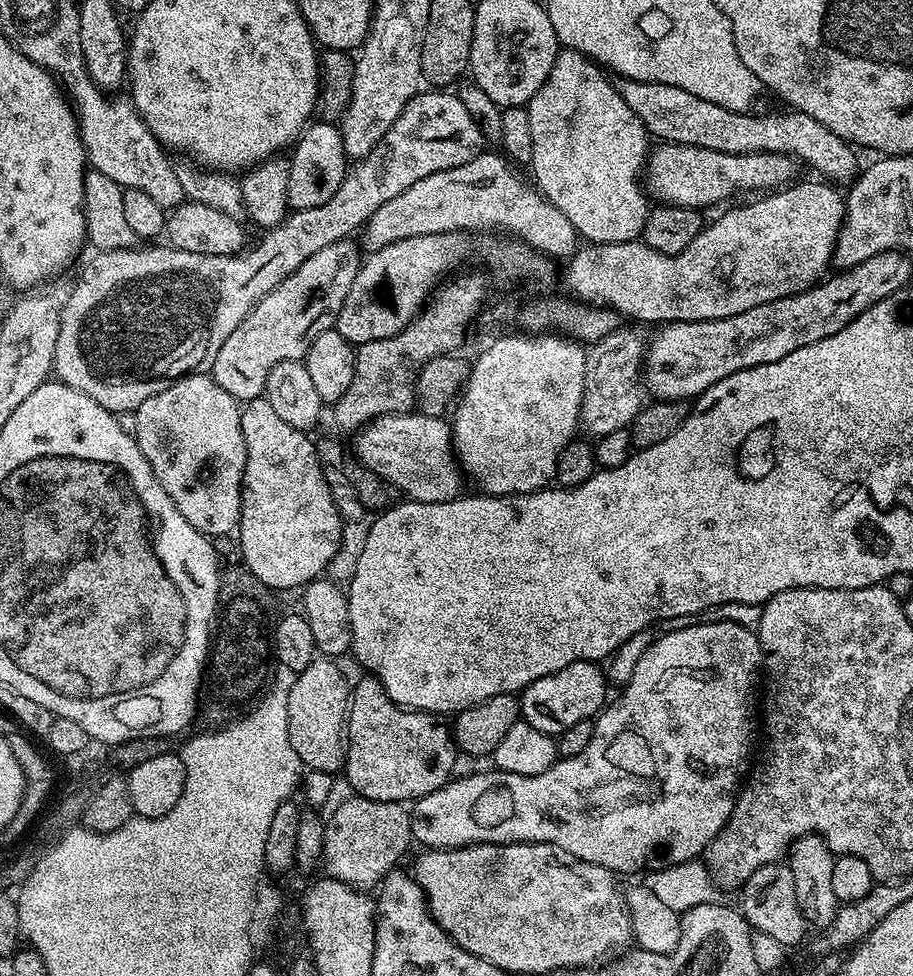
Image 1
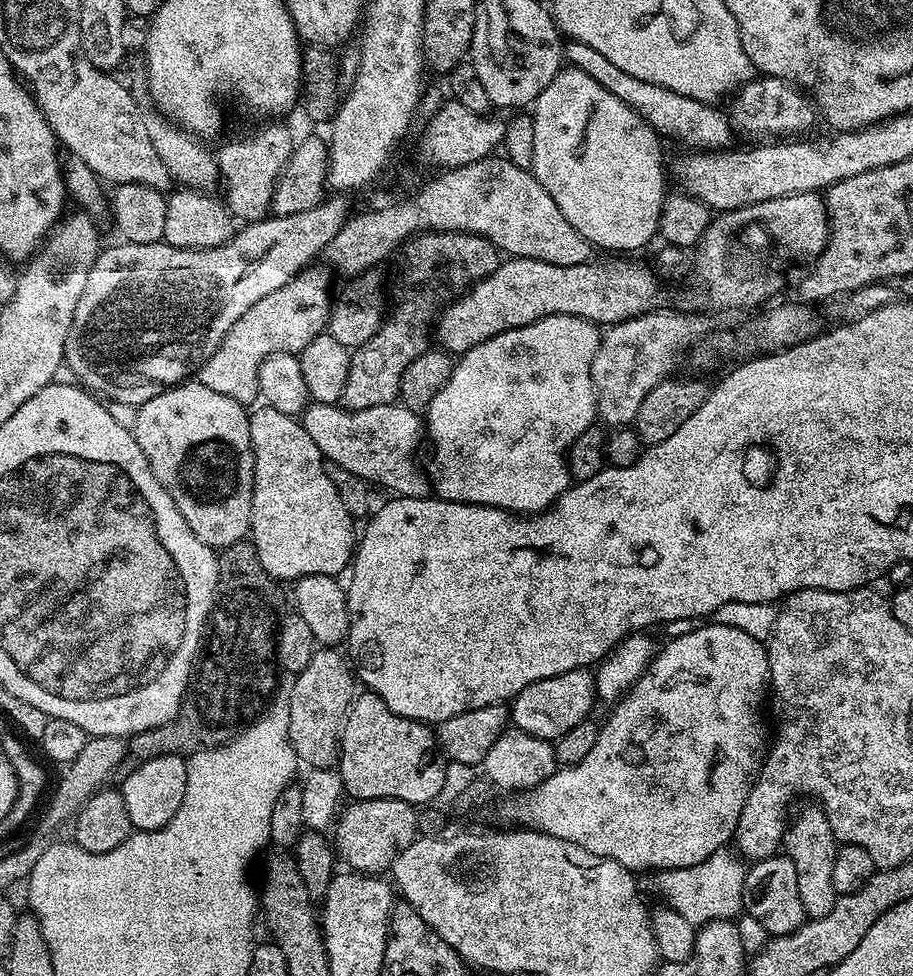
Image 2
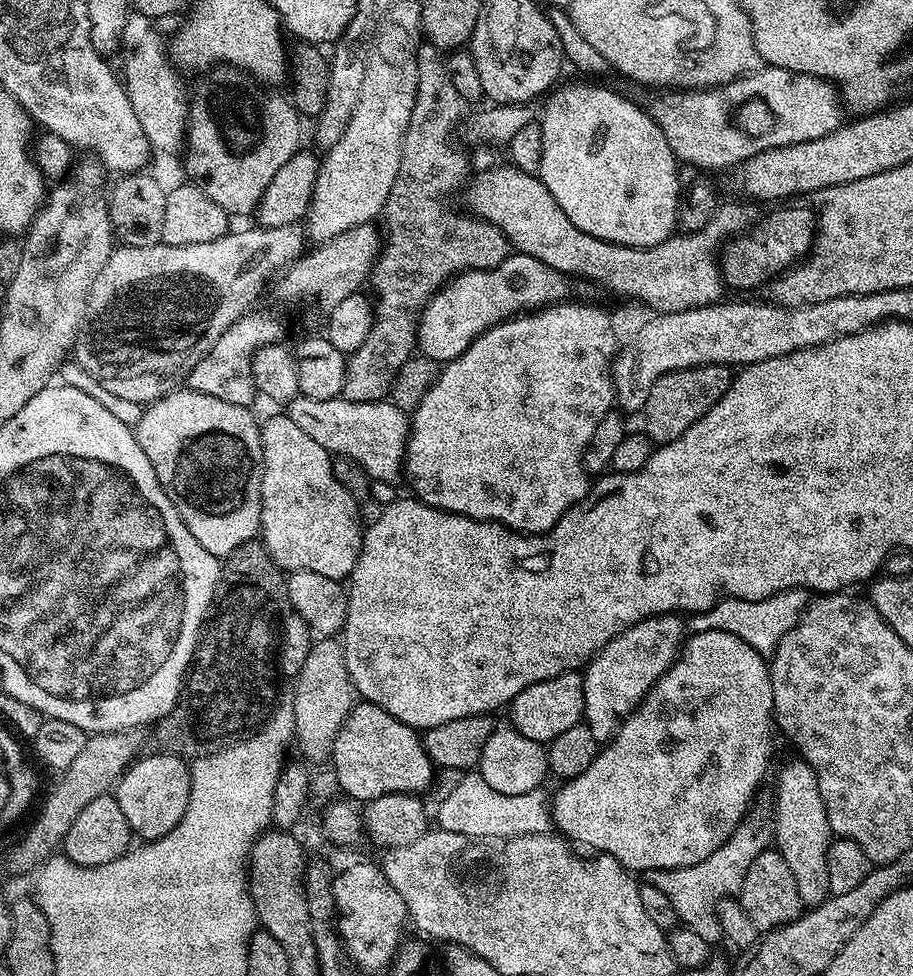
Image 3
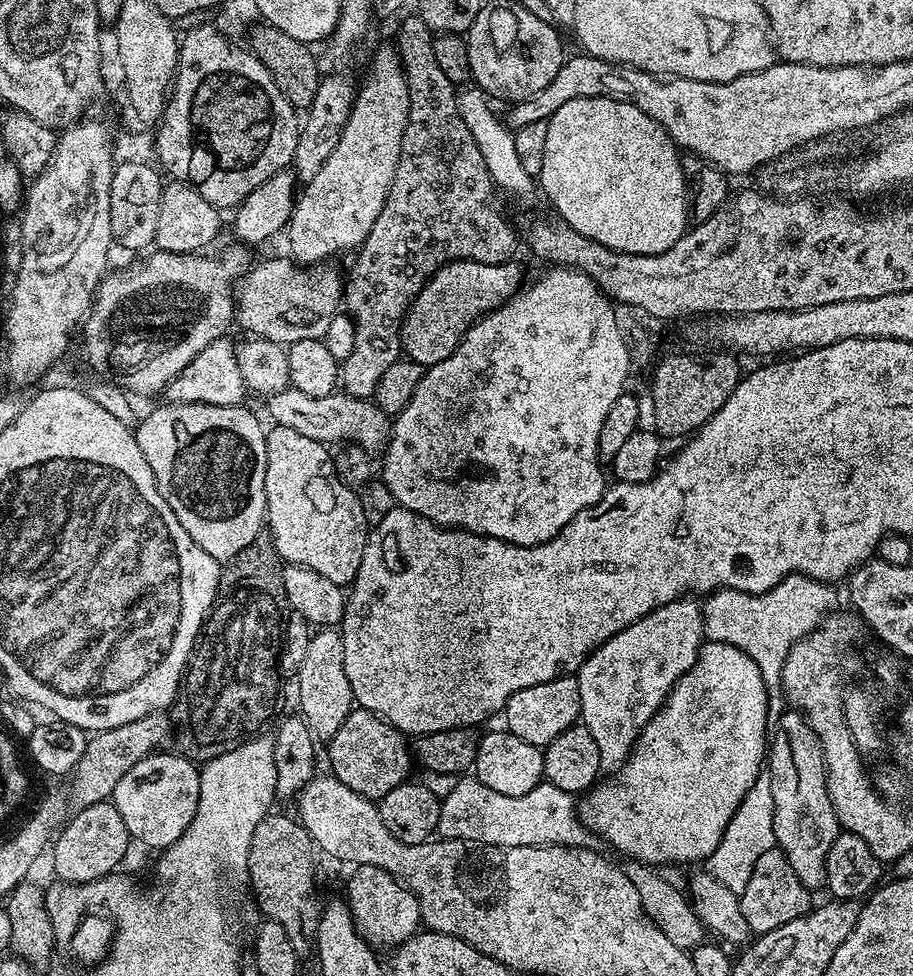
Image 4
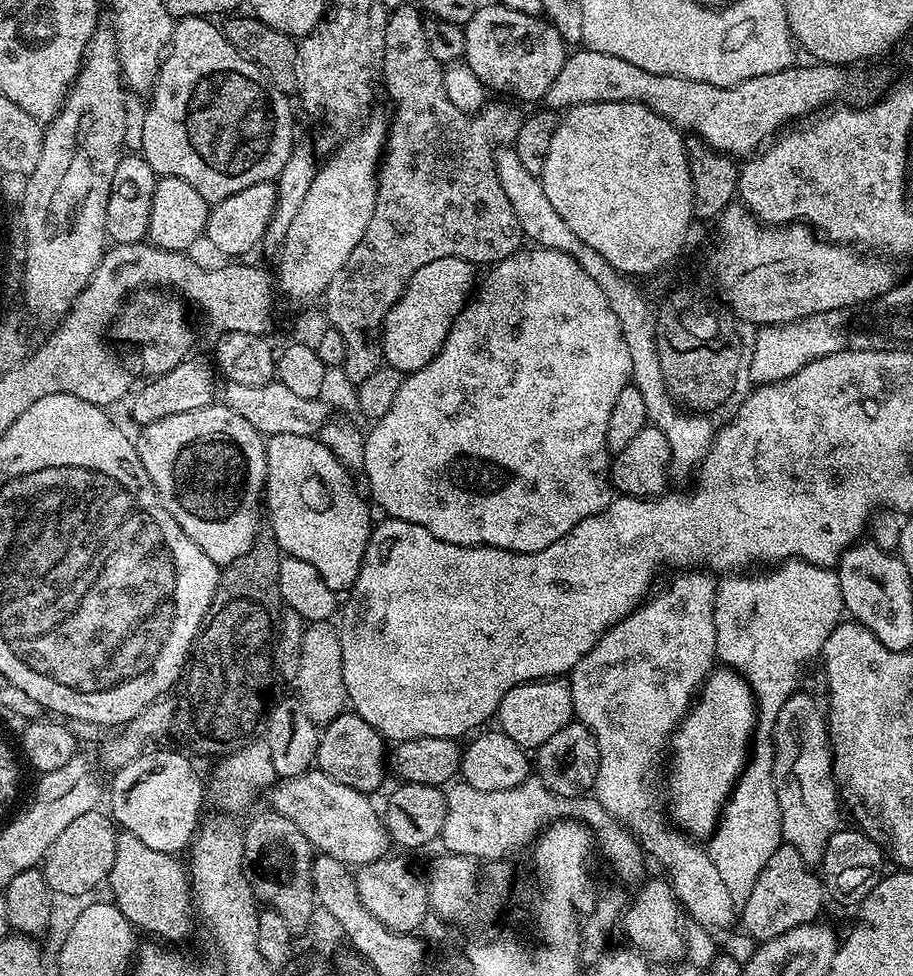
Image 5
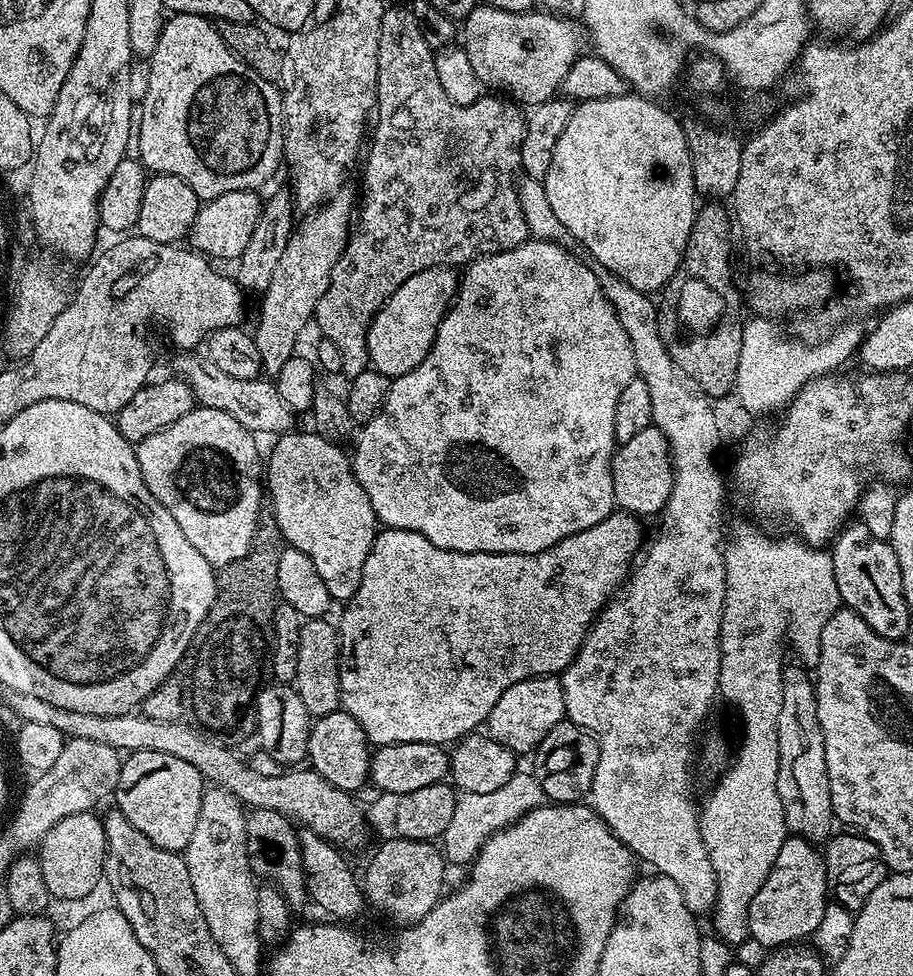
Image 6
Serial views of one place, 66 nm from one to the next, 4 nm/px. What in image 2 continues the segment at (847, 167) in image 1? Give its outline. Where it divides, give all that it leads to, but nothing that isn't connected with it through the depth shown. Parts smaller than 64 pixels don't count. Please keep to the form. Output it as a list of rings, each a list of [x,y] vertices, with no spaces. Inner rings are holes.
[[[568,40],[564,44],[564,58],[571,67],[583,70],[594,78],[594,82],[606,86],[614,98],[622,98],[622,102],[626,102],[626,106],[638,113],[661,137],[681,140],[696,150],[724,150],[731,145],[728,143],[734,137],[734,129],[729,113],[719,112],[715,103],[683,96],[654,82],[642,82],[634,78],[634,74],[626,74],[626,70],[614,66],[614,62],[607,60],[598,50],[586,46],[586,42]]]

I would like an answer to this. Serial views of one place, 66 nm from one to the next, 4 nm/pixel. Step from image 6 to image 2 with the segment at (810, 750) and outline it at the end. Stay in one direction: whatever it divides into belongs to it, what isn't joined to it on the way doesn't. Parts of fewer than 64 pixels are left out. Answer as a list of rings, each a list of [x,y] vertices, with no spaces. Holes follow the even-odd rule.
[[[823,807],[804,808],[791,817],[784,833],[783,851],[794,862],[798,874],[798,895],[802,898],[805,917],[817,920],[826,918],[834,910],[838,893],[834,890],[834,858],[838,841]]]

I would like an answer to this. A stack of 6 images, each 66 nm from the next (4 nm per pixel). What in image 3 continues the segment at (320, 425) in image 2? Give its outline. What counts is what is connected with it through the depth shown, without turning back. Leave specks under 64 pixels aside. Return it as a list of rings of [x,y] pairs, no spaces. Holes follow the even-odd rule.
[[[299,395],[295,400],[288,401],[286,415],[333,457],[345,456],[358,462],[358,466],[362,466],[373,481],[392,484],[396,479],[401,479],[410,420],[403,410],[387,399],[354,402],[337,398],[318,402]]]

